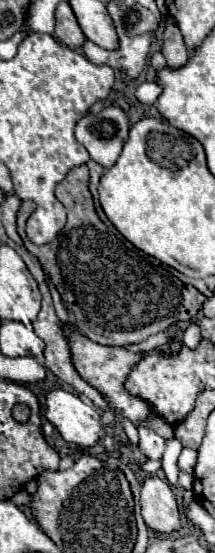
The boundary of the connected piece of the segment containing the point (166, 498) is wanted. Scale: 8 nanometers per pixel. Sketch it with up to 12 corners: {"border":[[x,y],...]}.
{"border":[[149,476],[141,514],[155,532],[181,528],[177,500],[165,480]]}

